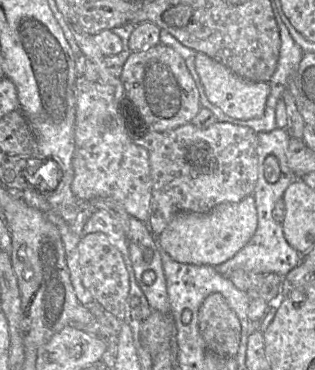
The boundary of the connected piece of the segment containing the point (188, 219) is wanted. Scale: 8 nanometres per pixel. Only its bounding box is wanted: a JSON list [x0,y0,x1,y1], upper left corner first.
[158,195,258,266]

